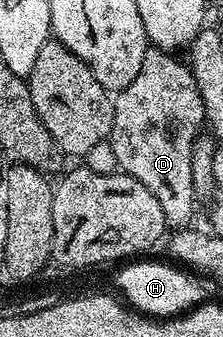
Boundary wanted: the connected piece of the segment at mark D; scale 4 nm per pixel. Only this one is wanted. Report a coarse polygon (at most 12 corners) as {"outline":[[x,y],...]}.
{"outline":[[148,48],[114,95],[119,170],[191,218],[193,140],[204,125],[197,80]]}

